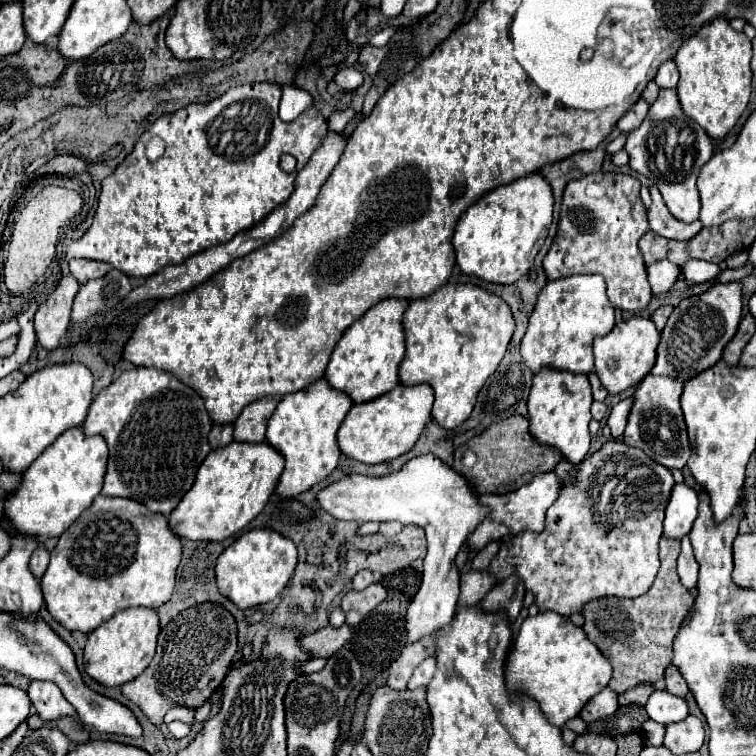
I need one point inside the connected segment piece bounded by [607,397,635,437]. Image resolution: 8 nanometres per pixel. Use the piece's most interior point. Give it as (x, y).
(617, 420)

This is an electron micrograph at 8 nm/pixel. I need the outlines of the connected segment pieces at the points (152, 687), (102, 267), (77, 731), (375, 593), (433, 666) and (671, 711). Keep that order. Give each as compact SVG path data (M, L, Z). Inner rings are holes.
M201 603L201 605L185 609L183 613L173 617L161 629L155 659L137 679L125 683L121 687L121 691L129 701L133 701L147 715L147 719L153 725L161 725L165 713L173 707L197 709L199 705L203 705L211 697L211 693L215 693L221 687L225 675L231 669L235 653L237 653L237 621L235 621L235 617L219 603Z
M73 259L73 261L69 263L69 271L71 271L71 275L73 275L81 285L85 285L87 281L99 279L99 277L103 277L105 273L109 273L109 271L111 271L111 265L101 263L101 261L89 261L89 259Z
M61 717L55 721L55 727L63 731L73 743L87 743L89 741L89 731L83 729L83 725L75 717Z
M373 583L363 591L349 591L341 601L341 611L345 613L345 625L355 627L365 619L365 615L377 607L387 597L387 591L381 583Z
M427 657L425 661L421 661L421 665L413 671L413 677L409 679L409 689L417 689L417 687L427 687L429 681L433 679L437 671L437 659L435 657Z
M655 691L647 705L645 705L649 717L661 725L669 725L669 723L675 723L675 721L681 721L683 717L689 715L689 709L687 709L687 703L685 699L677 697L677 695L671 695L667 691Z

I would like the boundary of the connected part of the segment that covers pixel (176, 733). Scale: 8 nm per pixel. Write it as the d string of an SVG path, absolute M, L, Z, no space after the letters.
M173 721L173 723L169 723L167 727L169 727L169 733L171 733L173 737L177 737L177 739L187 737L187 735L189 735L189 731L191 731L191 725L181 723L181 721Z

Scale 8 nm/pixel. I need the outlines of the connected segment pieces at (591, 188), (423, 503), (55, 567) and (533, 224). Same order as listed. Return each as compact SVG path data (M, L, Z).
M605 171L567 183L559 215L559 229L549 253L543 259L547 281L599 273L607 283L607 297L613 309L641 311L647 307L651 287L637 243L639 237L649 231L649 225L639 187L641 183L633 175Z
M421 455L407 461L401 471L391 475L345 475L343 479L323 487L315 499L321 509L335 519L399 521L403 525L411 523L423 527L427 533L427 557L423 559L425 569L421 587L407 607L407 643L431 637L453 621L459 597L459 571L453 561L467 533L471 533L471 529L483 521L483 515L487 515L487 509L481 509L477 497L471 493L467 481L459 473L455 473L435 455Z
M97 495L93 505L59 537L57 547L51 551L51 563L41 579L43 597L49 613L69 631L91 633L97 625L105 623L117 611L127 607L157 609L171 599L175 587L175 571L181 561L181 539L171 533L167 517L151 513L139 501L123 497Z
M529 173L525 177L519 177L507 185L499 185L479 197L457 221L455 227L455 253L457 253L457 265L465 275L475 275L491 283L515 283L521 279L533 265L533 259L539 251L537 241L541 241L551 225L553 219L553 193L549 181L541 173Z

